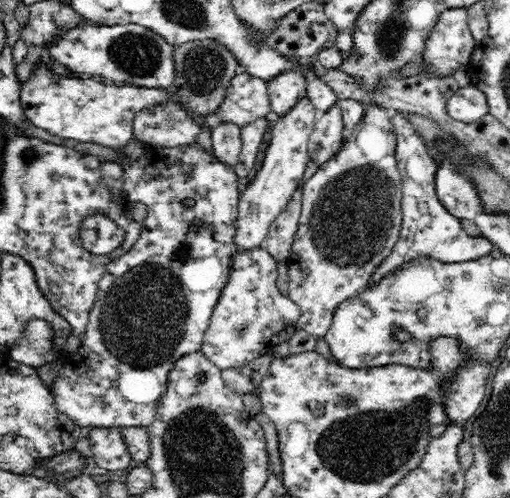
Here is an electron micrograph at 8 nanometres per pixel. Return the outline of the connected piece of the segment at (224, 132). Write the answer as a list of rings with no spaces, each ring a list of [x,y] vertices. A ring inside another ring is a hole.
[[[220,123],[211,131],[213,156],[234,167],[241,151],[241,129],[235,123]]]

